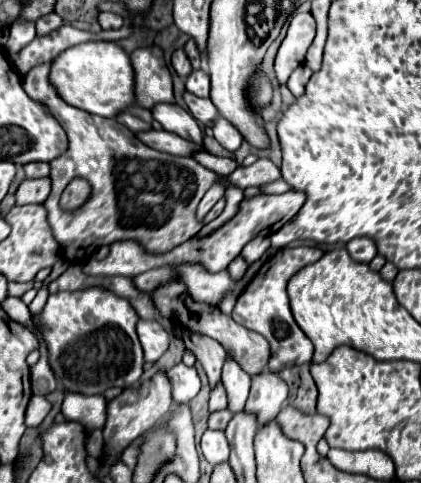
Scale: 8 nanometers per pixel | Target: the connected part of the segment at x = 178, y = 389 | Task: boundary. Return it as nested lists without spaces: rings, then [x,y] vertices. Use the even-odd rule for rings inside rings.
[[[179,362],[171,370],[167,370],[167,378],[173,386],[173,400],[179,404],[185,404],[191,398],[195,398],[201,388],[197,370],[191,366],[185,366],[183,362]]]

